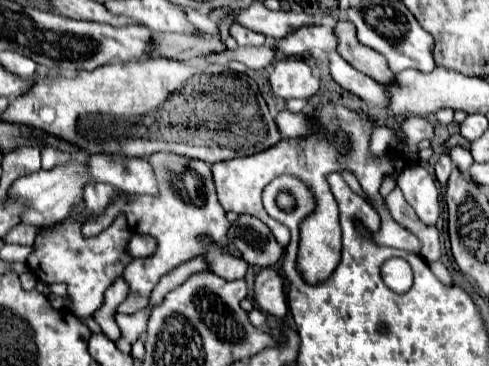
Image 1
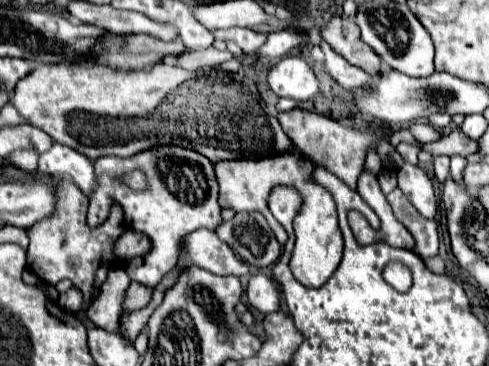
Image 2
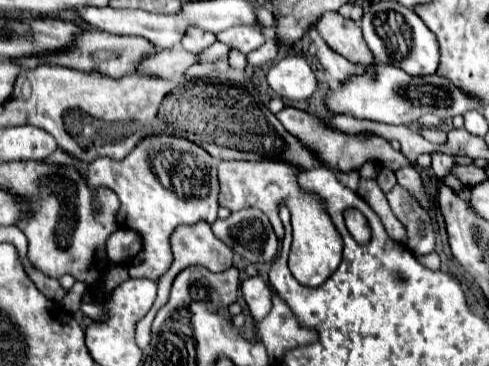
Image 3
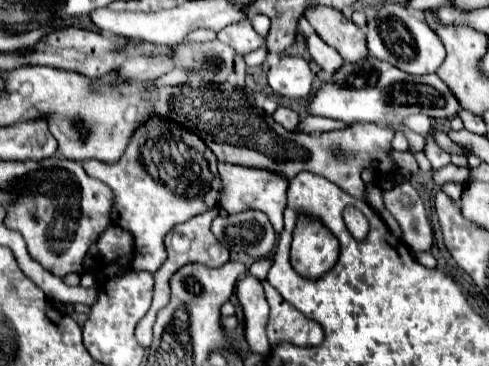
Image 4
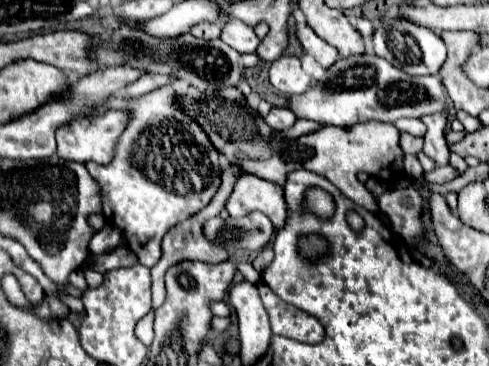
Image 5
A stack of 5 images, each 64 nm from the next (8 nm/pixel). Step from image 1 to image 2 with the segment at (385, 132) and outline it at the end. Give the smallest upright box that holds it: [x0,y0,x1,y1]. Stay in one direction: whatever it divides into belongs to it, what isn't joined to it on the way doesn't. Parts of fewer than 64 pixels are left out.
[364,146,382,175]

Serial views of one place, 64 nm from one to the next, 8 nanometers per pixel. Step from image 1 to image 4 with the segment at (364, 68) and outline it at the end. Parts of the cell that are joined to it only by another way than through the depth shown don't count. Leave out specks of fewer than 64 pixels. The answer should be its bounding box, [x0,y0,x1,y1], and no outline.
[306,6,368,64]

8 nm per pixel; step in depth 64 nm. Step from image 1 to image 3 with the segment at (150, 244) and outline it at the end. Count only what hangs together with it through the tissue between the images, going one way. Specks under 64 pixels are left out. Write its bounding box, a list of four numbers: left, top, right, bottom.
[106,228,142,264]

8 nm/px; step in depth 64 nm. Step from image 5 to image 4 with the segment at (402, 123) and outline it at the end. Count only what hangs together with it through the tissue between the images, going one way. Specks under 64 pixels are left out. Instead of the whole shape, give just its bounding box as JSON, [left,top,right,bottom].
[404,114,432,136]

